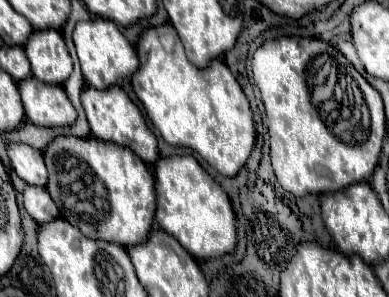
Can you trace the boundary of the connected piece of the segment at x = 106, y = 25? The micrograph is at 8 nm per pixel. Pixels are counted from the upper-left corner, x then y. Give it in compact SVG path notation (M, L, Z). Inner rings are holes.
M105 18L97 20L87 20L87 22L77 22L75 32L73 32L73 42L77 48L77 56L81 62L83 76L87 84L93 88L109 88L117 84L121 78L131 76L139 68L139 58L135 48L127 42L127 38L121 34L115 22L109 22Z

